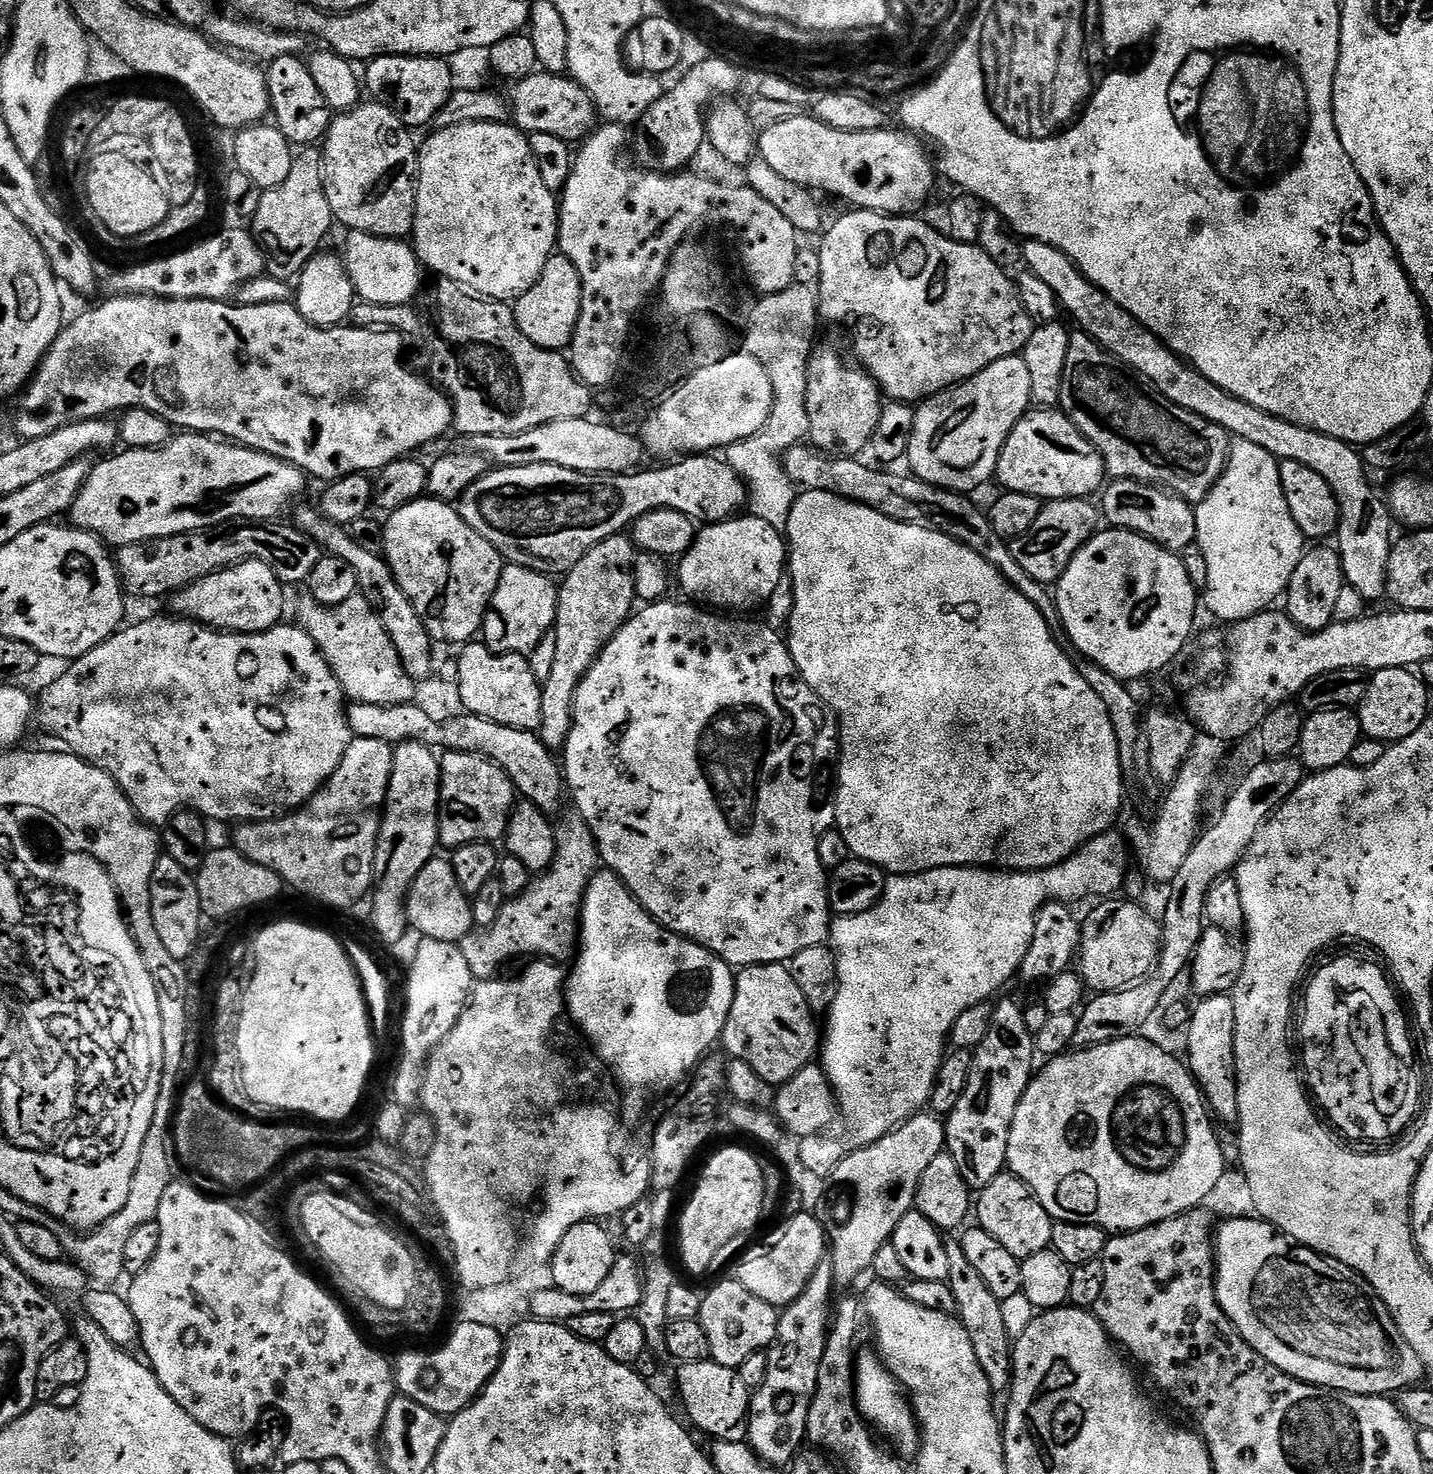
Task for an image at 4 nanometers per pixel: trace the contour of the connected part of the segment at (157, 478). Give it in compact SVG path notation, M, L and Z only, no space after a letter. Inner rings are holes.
M185 431L173 435L160 448L129 448L117 451L109 460L92 464L92 472L86 478L78 498L74 498L70 513L71 527L93 532L105 544L121 548L158 538L170 538L174 534L197 532L226 524L229 520L275 521L291 500L296 500L310 484L309 477L287 460L269 456L267 452L255 452L235 442L221 442L208 434Z

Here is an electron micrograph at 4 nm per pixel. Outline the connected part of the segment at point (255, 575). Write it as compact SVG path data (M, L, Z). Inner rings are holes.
M243 560L232 568L224 568L171 593L171 611L177 617L207 624L221 632L265 632L285 619L284 592L285 585L266 562Z

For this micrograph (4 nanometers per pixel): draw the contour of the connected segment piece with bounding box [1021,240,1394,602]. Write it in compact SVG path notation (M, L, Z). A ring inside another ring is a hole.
M1024 240L1021 245L1021 261L1027 271L1034 273L1051 288L1060 300L1061 307L1078 322L1077 327L1081 331L1099 342L1107 352L1119 358L1145 381L1150 380L1148 382L1155 391L1163 394L1167 400L1206 418L1206 422L1214 426L1222 426L1229 437L1262 446L1262 450L1279 461L1302 462L1302 466L1310 466L1314 474L1322 474L1330 490L1334 490L1340 511L1334 533L1334 547L1340 553L1347 587L1358 590L1365 602L1385 599L1388 563L1394 543L1394 519L1388 504L1372 489L1363 455L1353 445L1338 438L1330 438L1330 434L1286 422L1286 418L1266 414L1266 410L1258 410L1258 406L1250 406L1250 402L1234 398L1234 394L1222 390L1222 386L1214 386L1210 378L1206 378L1170 351L1151 330L1142 326L1133 315L1086 279L1068 255L1049 243Z

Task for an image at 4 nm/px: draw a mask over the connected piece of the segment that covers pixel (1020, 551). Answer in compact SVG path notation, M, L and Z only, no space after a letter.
M1088 498L1078 500L1049 500L1043 505L1034 521L1034 526L1026 530L1016 540L1011 541L1010 547L1018 566L1030 574L1038 583L1045 586L1055 585L1061 574L1070 566L1074 554L1080 547L1098 531L1098 508L1092 505Z

